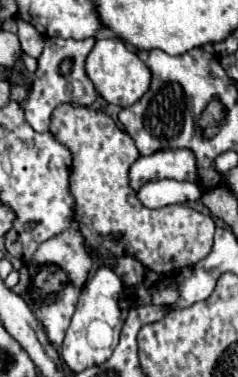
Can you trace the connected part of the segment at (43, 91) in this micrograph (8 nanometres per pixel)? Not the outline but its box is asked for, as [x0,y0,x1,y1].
[24,37,98,133]

